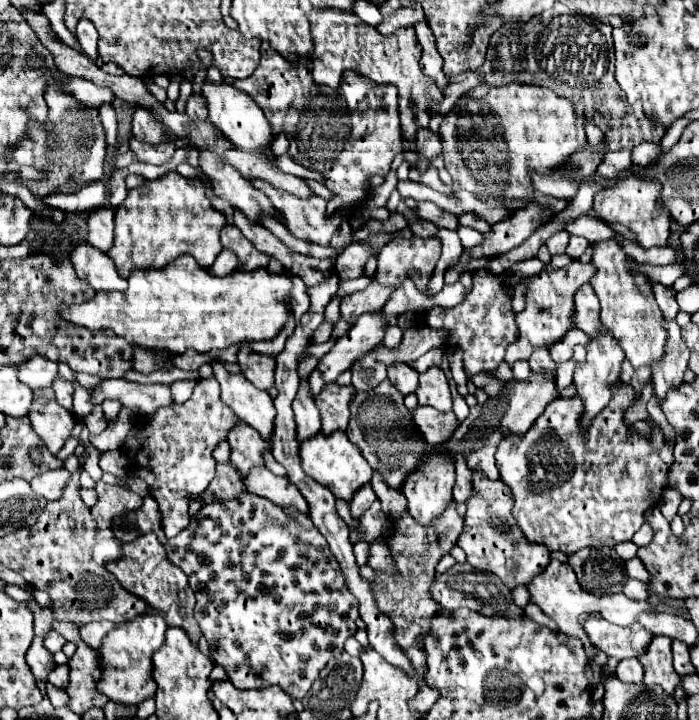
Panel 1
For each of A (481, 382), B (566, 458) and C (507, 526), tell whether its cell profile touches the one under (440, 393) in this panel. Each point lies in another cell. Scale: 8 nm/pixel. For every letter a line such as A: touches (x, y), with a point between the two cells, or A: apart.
A: apart
B: apart
C: apart

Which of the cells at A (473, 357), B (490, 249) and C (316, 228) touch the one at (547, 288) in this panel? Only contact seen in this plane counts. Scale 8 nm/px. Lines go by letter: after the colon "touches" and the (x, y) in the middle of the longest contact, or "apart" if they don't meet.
A: touches (507, 347)
B: apart
C: apart

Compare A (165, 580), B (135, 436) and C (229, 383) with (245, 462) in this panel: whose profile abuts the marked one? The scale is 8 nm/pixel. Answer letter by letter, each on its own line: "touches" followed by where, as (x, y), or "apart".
A: apart
B: touches (233, 428)
C: touches (255, 430)

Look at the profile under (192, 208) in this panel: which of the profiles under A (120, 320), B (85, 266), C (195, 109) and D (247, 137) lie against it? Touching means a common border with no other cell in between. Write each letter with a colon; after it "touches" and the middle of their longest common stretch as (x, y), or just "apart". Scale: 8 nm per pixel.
A: touches (170, 263)
B: touches (115, 267)
C: apart
D: apart

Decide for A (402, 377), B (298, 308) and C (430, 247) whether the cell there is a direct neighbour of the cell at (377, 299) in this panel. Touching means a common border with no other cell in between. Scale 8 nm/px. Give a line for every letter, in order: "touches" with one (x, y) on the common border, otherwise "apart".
A: apart
B: apart
C: touches (384, 284)

